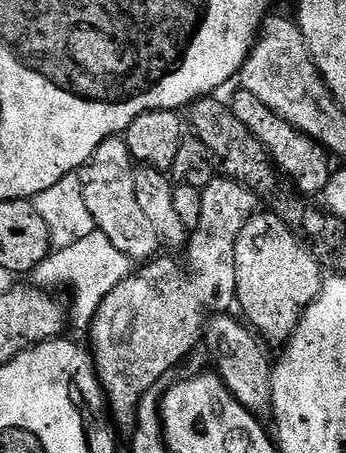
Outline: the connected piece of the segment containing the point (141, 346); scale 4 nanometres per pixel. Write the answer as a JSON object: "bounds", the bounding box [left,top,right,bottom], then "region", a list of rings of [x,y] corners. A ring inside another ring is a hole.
{"bounds":[89,180,257,427],"region":[[[223,180],[218,183],[219,190],[203,190],[201,200],[201,224],[190,231],[189,241],[185,247],[187,253],[187,270],[178,266],[171,258],[156,257],[132,272],[121,284],[107,296],[92,319],[89,334],[89,349],[95,359],[95,375],[107,399],[107,408],[114,425],[134,427],[138,405],[142,397],[151,389],[160,385],[163,377],[174,366],[179,366],[194,352],[205,338],[205,322],[208,316],[226,314],[237,302],[237,272],[235,271],[235,245],[241,228],[257,212],[257,195],[255,191],[240,186],[237,182]]]}

